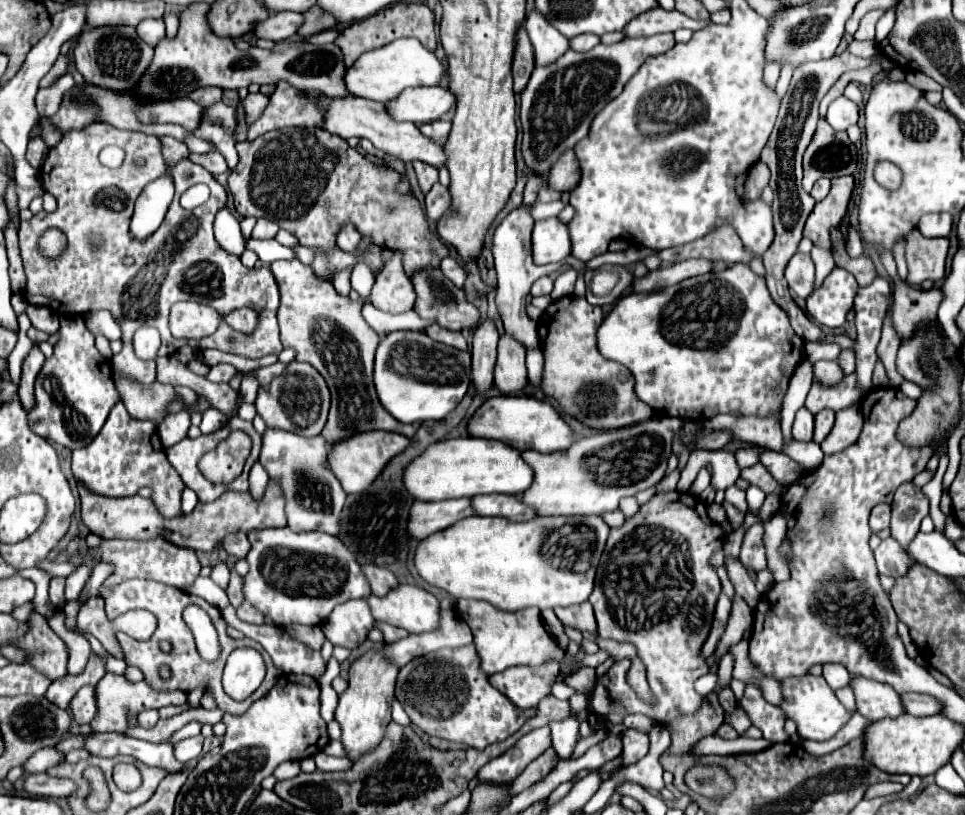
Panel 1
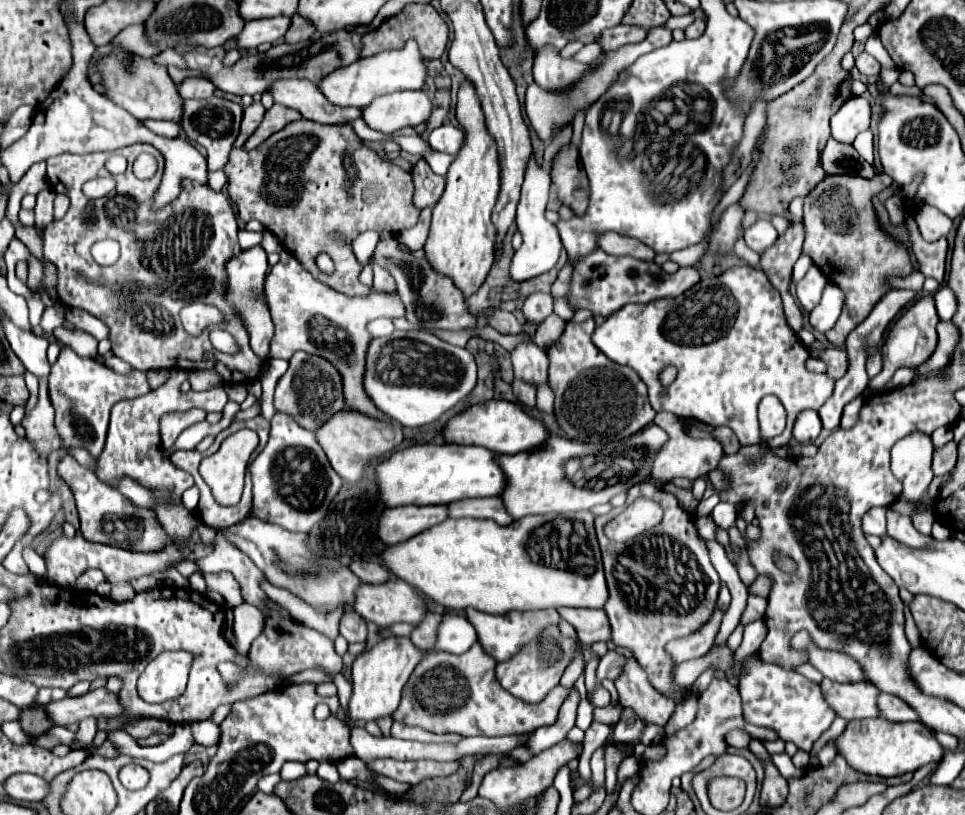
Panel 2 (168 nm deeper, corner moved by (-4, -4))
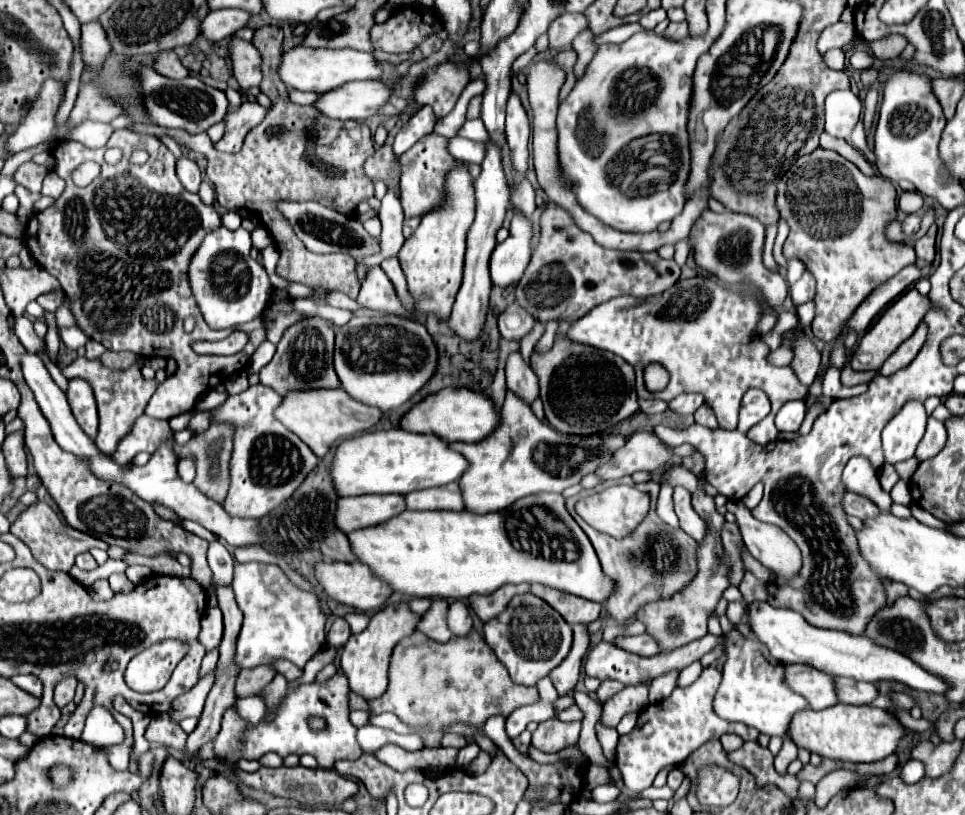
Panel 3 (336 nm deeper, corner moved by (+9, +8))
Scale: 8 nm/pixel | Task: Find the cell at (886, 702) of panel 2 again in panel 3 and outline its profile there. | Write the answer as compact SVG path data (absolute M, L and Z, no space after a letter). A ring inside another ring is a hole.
M836 678L836 694L842 704L872 704L878 698L878 688L870 682L856 682L852 678Z

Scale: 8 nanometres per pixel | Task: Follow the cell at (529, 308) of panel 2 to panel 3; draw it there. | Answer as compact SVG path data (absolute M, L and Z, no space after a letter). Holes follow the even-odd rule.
M518 302L506 306L506 310L498 316L498 330L506 340L520 340L524 334L532 330L536 320L528 314Z

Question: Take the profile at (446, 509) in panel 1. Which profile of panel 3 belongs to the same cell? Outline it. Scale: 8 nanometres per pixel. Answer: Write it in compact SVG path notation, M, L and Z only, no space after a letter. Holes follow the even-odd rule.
M370 494L340 498L336 510L336 526L342 532L354 532L370 526L378 526L406 510L402 494Z

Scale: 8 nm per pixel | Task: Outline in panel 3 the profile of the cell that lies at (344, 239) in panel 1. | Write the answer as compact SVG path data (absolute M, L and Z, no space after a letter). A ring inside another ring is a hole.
M372 266L366 270L366 278L362 282L358 302L370 310L398 314L398 316L406 314L406 310L402 308L396 292L394 292L392 282L386 278L386 274L380 266Z

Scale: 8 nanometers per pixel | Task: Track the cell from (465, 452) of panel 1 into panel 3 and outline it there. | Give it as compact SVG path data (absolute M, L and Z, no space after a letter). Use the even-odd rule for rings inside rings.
M402 428L366 432L356 438L344 440L332 462L332 478L340 496L360 494L408 494L414 490L444 486L458 482L468 470L468 462L462 454L450 448L438 436L412 434Z

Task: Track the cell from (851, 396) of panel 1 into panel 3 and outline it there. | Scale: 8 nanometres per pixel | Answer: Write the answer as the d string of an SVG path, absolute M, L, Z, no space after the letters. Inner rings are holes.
M694 276L644 300L632 296L608 300L576 320L568 330L568 338L628 360L636 370L638 398L660 398L670 402L686 392L702 394L724 430L736 430L740 400L746 390L760 388L768 392L772 412L754 426L754 438L750 438L752 442L766 446L778 440L780 434L774 426L776 412L788 400L804 398L808 386L798 380L790 366L778 368L768 362L770 348L760 342L756 332L760 318L762 302L752 290L732 290L720 286L712 278ZM648 364L660 364L668 370L670 382L662 392L652 394L644 388L642 372Z

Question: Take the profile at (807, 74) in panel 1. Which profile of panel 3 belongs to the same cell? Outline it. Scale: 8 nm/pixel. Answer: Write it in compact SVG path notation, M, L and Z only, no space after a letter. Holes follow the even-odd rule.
M836 22L832 26L828 26L818 40L818 50L824 54L830 48L844 48L846 44L850 44L856 38L856 28L854 24L846 24L846 22Z

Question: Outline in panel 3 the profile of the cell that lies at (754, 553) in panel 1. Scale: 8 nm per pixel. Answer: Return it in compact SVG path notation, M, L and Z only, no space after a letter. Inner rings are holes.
M698 488L696 494L692 496L692 506L708 526L704 542L698 544L698 574L690 582L688 588L676 592L668 600L656 600L656 602L646 604L640 610L640 616L638 616L638 620L646 624L648 634L652 634L658 640L658 644L664 648L664 652L670 652L672 648L678 648L678 646L684 646L692 640L702 638L706 634L708 614L716 608L722 592L730 586L730 570L728 570L726 562L722 560L724 546L722 546L722 540L720 540L720 530L722 530L726 520L724 520L722 514L718 514L712 496L704 494L702 488Z

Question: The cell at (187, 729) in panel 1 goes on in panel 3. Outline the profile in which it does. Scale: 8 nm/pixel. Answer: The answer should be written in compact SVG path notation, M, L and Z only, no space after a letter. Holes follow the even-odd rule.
M96 706L88 714L88 720L86 720L86 726L80 738L92 746L108 748L114 744L122 744L126 740L126 734L108 710L104 710L102 706Z

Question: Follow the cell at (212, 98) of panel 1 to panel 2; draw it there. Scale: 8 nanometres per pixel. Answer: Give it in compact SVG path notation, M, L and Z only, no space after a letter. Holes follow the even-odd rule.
M185 78L179 86L181 98L209 98L213 96L215 86L203 78Z

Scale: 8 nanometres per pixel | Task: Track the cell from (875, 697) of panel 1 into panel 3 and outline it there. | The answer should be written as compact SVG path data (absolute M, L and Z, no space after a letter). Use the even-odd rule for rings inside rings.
M788 664L786 666L786 682L788 686L802 694L812 710L824 710L838 704L836 680L830 674L824 674L812 666L804 664Z

